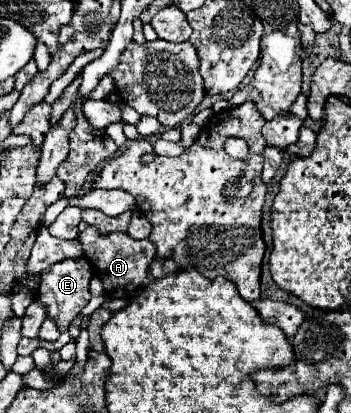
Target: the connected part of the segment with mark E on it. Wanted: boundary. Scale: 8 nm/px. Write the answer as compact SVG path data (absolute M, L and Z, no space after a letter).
M67 258L63 262L57 262L55 266L49 266L43 270L41 274L41 282L39 288L35 290L35 298L45 302L45 310L47 310L47 318L51 318L59 332L65 332L71 324L71 320L75 316L79 316L79 312L87 306L91 294L89 294L89 282L91 282L93 270L91 264L87 262L87 258Z

